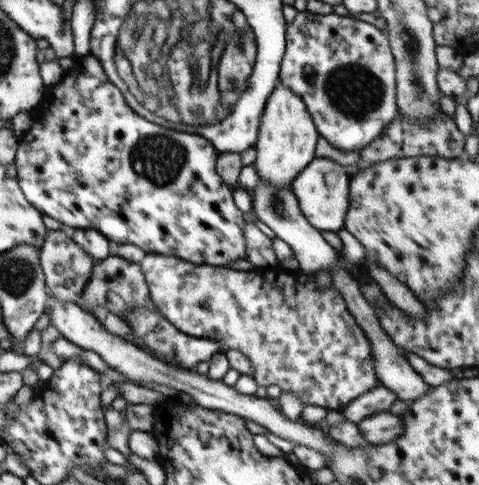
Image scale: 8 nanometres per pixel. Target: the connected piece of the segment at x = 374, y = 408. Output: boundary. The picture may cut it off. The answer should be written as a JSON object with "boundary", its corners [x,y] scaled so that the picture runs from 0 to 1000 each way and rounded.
{"boundary":[[[789,794],[731,827],[710,849],[724,868],[745,876],[775,856],[814,849],[816,835],[829,823],[825,808],[800,794]]]}

